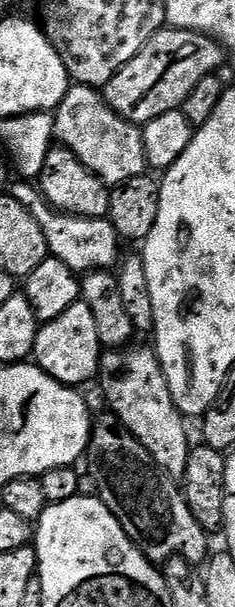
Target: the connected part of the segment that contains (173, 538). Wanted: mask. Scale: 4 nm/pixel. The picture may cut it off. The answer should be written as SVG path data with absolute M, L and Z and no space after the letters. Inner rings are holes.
M111 414L95 417L92 436L88 439L87 460L86 472L93 475L95 481L100 484L98 499L111 510L114 518L118 518L122 530L126 530L129 538L153 564L162 566L171 556L179 555L197 566L203 565L209 559L209 533L205 532L202 526L198 526L198 522L186 502L181 485L159 468L152 455L142 446L142 442L138 442L138 438L134 438L134 434L130 434L130 430L126 430L126 426L122 426L119 418Z

